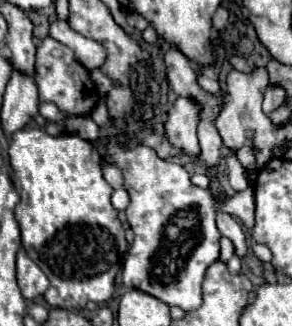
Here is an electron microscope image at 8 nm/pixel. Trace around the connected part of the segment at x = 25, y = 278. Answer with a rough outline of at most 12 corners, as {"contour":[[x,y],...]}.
{"contour":[[17,253],[17,281],[25,299],[35,299],[49,287],[45,273]]}

